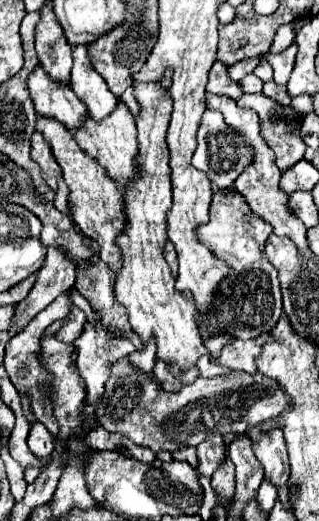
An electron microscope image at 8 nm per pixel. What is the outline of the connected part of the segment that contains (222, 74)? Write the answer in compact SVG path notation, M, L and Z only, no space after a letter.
M216 62L212 66L212 72L210 72L210 80L208 80L208 88L206 90L212 92L212 94L222 94L222 96L234 98L234 100L240 100L244 96L244 90L242 90L240 82L232 80L228 76L228 68L222 62Z

